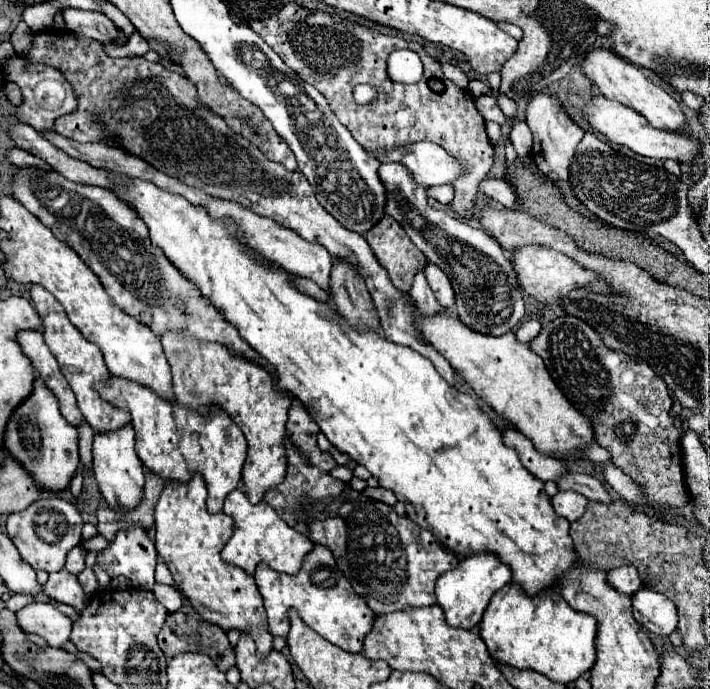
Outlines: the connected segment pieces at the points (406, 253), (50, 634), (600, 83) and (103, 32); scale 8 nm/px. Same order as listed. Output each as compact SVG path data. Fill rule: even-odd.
M387 214L365 234L365 240L373 248L381 266L389 272L393 284L407 294L413 286L415 274L429 262L423 252L419 252L419 248L409 240L401 224Z
M33 602L17 612L17 624L23 632L43 636L49 646L63 646L71 634L71 620L49 602Z
M605 48L591 50L581 62L581 72L599 88L599 92L605 98L617 100L617 102L633 108L635 112L645 116L649 120L649 124L653 124L655 128L675 130L675 132L685 132L687 130L685 116L683 116L679 104L673 100L673 96L669 96L663 88L659 88L651 80L647 80L647 76L641 72L641 68L623 60L613 50L605 50Z
M67 8L63 12L63 20L65 20L65 28L75 34L75 36L85 36L85 38L93 38L99 40L103 44L107 42L117 42L119 38L119 30L117 26L103 14L99 12L89 12L89 10L79 10L79 8Z

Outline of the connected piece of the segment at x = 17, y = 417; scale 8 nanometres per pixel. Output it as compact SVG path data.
M37 378L33 384L33 394L13 412L7 424L5 448L25 468L25 472L33 476L33 482L37 484L39 490L57 494L67 490L73 474L79 468L77 440L79 440L79 434L61 416L57 398Z

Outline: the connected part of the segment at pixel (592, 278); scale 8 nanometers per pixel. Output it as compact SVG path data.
M537 244L517 248L511 256L511 264L517 274L519 286L537 302L547 304L547 308L561 304L563 298L573 288L585 288L595 294L609 294L609 290L611 290L611 286L601 276L597 276L597 272L583 268L579 262L571 260L569 256L563 256L561 252L557 252L553 248L545 248L545 246L537 246Z

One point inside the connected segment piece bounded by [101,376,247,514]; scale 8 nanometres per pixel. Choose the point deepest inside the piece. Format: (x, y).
(174, 442)

